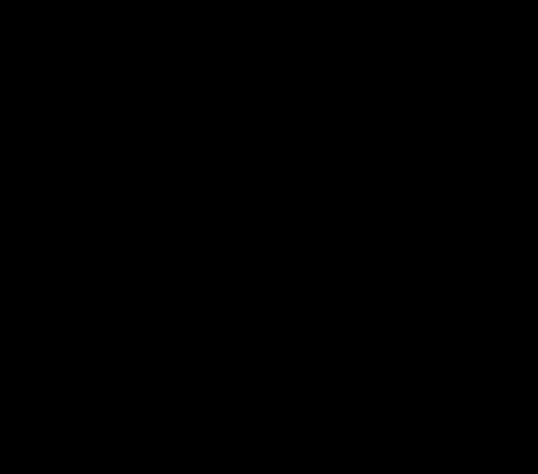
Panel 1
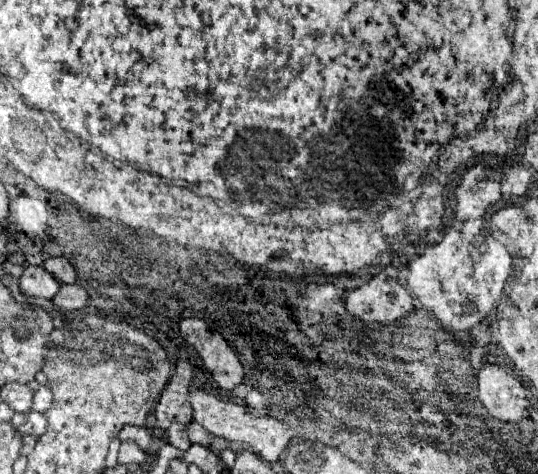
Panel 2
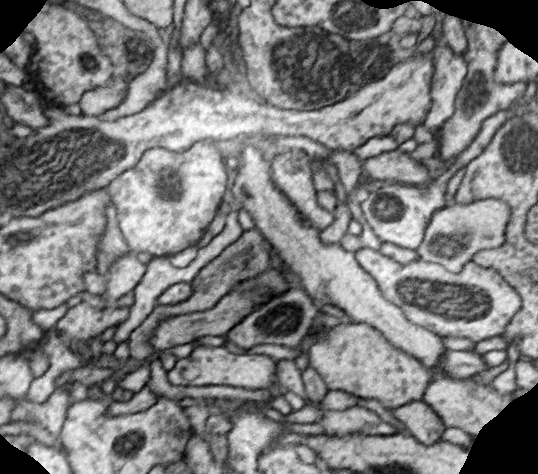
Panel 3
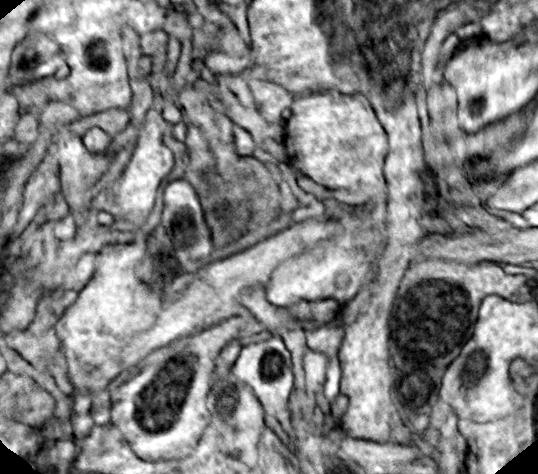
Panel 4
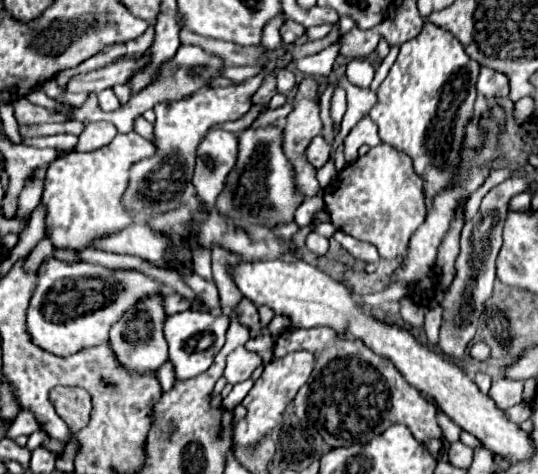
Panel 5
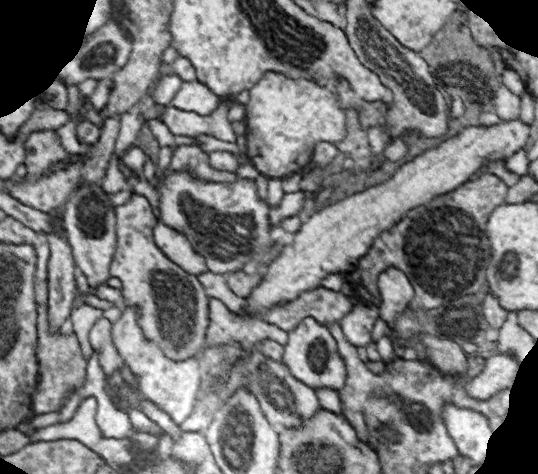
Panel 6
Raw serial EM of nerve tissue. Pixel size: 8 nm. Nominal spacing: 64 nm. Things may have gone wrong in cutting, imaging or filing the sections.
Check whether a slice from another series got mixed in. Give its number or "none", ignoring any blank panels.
2

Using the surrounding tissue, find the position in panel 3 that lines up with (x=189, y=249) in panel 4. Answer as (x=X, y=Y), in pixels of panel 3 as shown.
(x=298, y=311)

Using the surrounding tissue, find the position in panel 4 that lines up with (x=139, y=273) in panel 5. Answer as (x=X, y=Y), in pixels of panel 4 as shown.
(x=190, y=346)

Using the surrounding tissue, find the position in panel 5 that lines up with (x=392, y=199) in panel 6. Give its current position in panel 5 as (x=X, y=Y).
(x=365, y=326)

